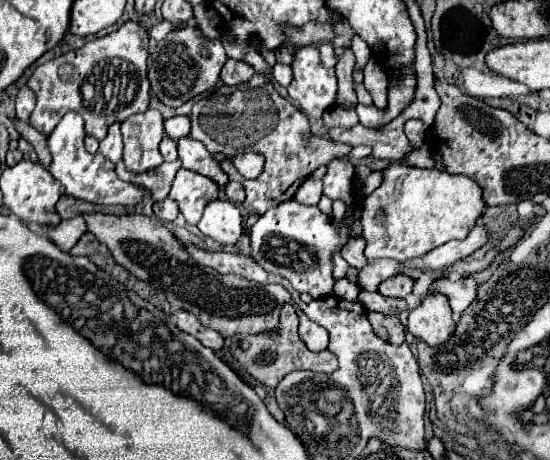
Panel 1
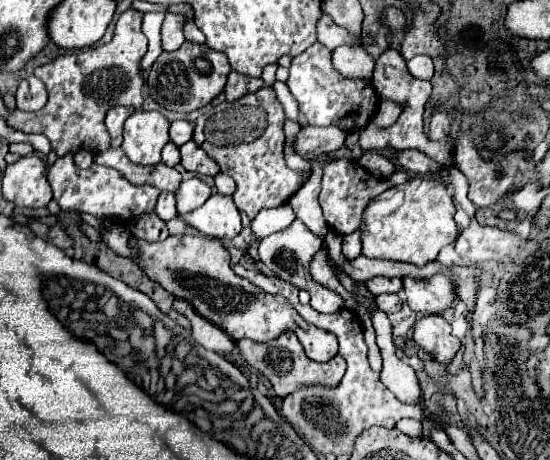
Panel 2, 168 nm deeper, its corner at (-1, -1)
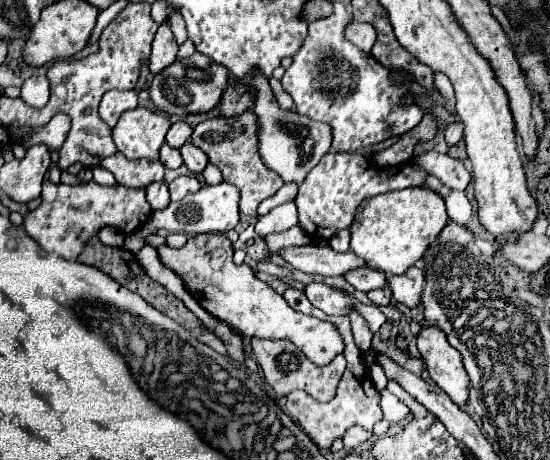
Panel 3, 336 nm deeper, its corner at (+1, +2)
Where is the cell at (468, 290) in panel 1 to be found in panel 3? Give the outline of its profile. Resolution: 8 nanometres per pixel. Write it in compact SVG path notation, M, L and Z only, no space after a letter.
M412 266L400 276L390 276L388 286L392 288L392 296L396 302L400 302L408 308L414 308L420 304L420 294L422 294L422 286L424 286L424 272L416 266Z

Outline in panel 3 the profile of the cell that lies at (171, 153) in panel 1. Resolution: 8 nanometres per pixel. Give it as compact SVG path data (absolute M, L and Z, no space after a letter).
M164 144L162 150L160 150L160 162L166 168L178 168L178 166L182 166L182 156L180 156L178 150L174 150L168 144Z

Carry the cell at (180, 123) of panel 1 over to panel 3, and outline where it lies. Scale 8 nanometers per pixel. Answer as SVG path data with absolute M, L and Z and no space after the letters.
M176 122L166 134L166 144L172 148L180 148L190 138L190 134L192 134L192 128L186 122Z

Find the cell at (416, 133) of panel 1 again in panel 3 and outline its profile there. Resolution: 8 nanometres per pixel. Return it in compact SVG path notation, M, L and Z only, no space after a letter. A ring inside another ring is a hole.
M250 110L232 118L218 116L218 118L200 122L192 132L192 142L206 152L212 164L220 168L226 182L240 188L240 196L242 196L240 212L244 212L246 216L256 216L258 204L268 196L272 196L282 186L280 176L270 172L260 160L258 138L256 138L256 116L252 116ZM210 140L220 140L220 142L210 142Z

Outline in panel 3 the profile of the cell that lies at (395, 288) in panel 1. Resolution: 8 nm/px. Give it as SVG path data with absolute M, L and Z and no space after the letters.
M372 268L348 270L342 278L360 292L370 292L374 288L384 288L386 286L386 274L380 272L380 270L372 270Z

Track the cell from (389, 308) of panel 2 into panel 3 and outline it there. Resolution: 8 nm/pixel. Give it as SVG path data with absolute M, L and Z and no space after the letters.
M386 286L386 288L380 288L380 290L370 290L366 296L376 306L388 306L390 300L392 300L392 290Z

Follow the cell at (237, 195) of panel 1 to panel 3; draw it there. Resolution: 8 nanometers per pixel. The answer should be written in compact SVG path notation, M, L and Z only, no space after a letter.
M208 164L208 166L202 170L202 176L204 176L206 184L218 184L218 182L222 182L222 174L220 174L218 166L214 166L214 164Z

